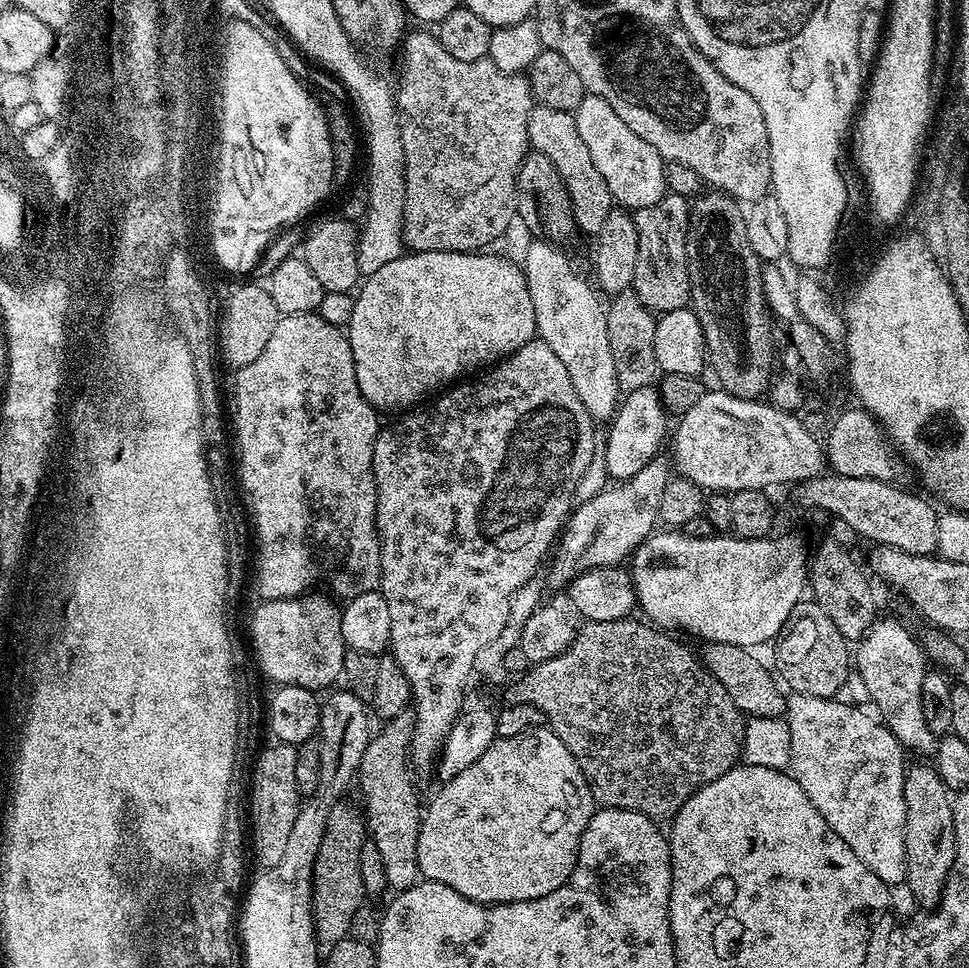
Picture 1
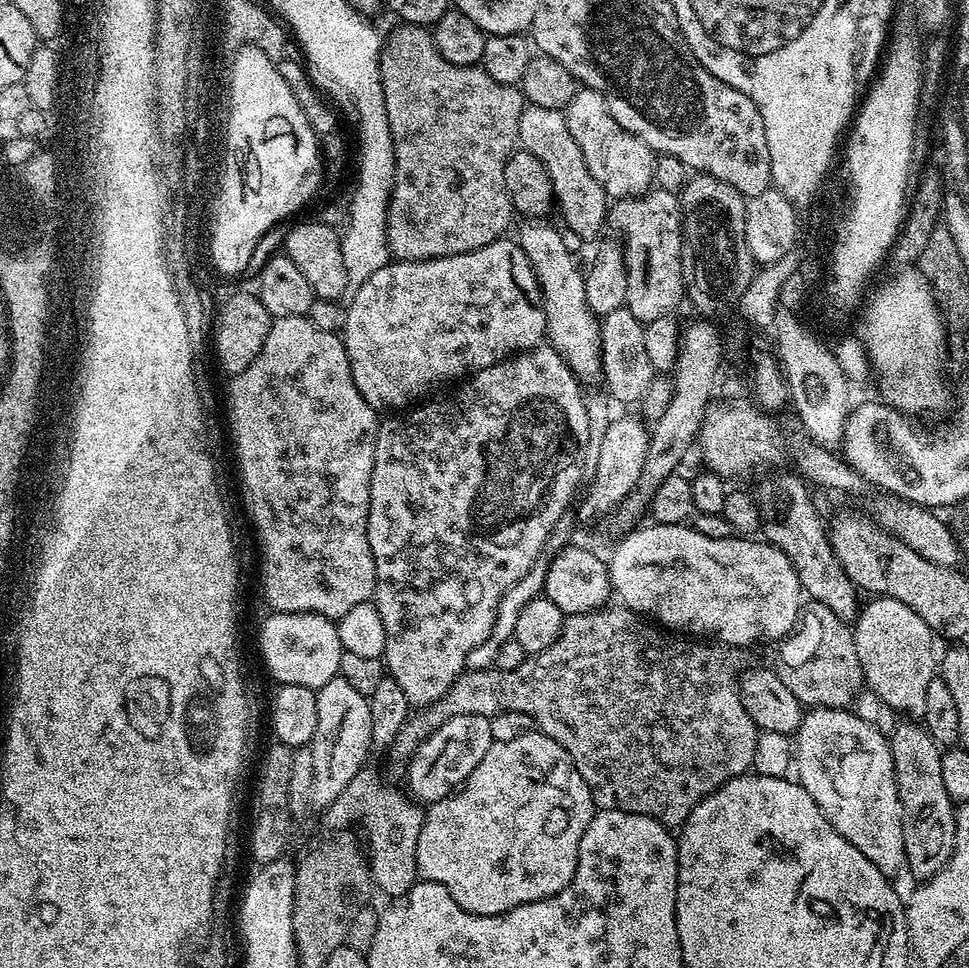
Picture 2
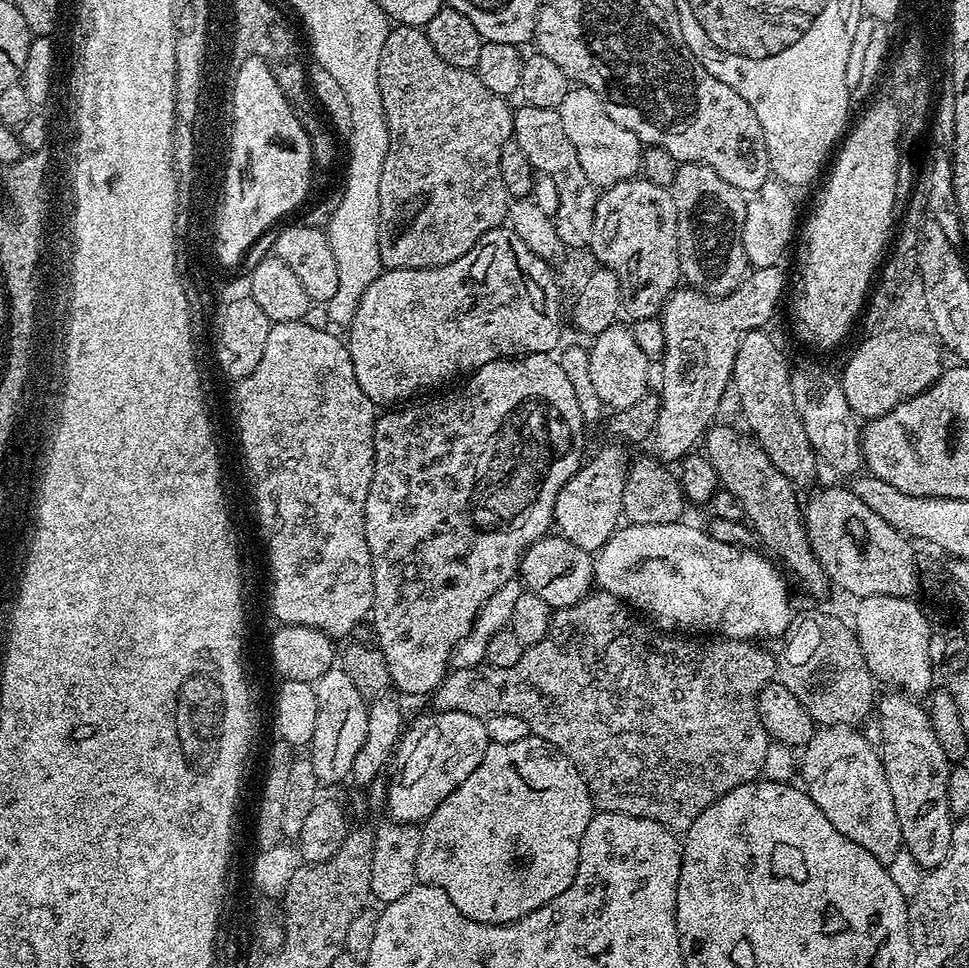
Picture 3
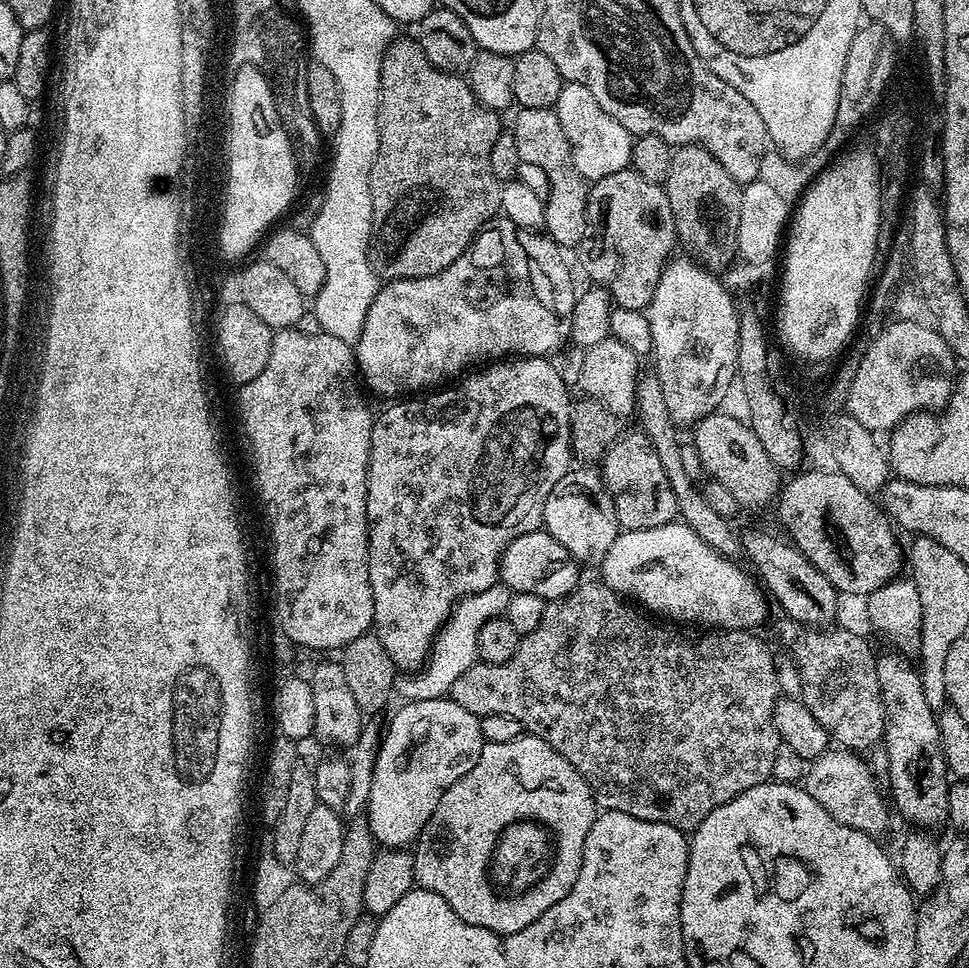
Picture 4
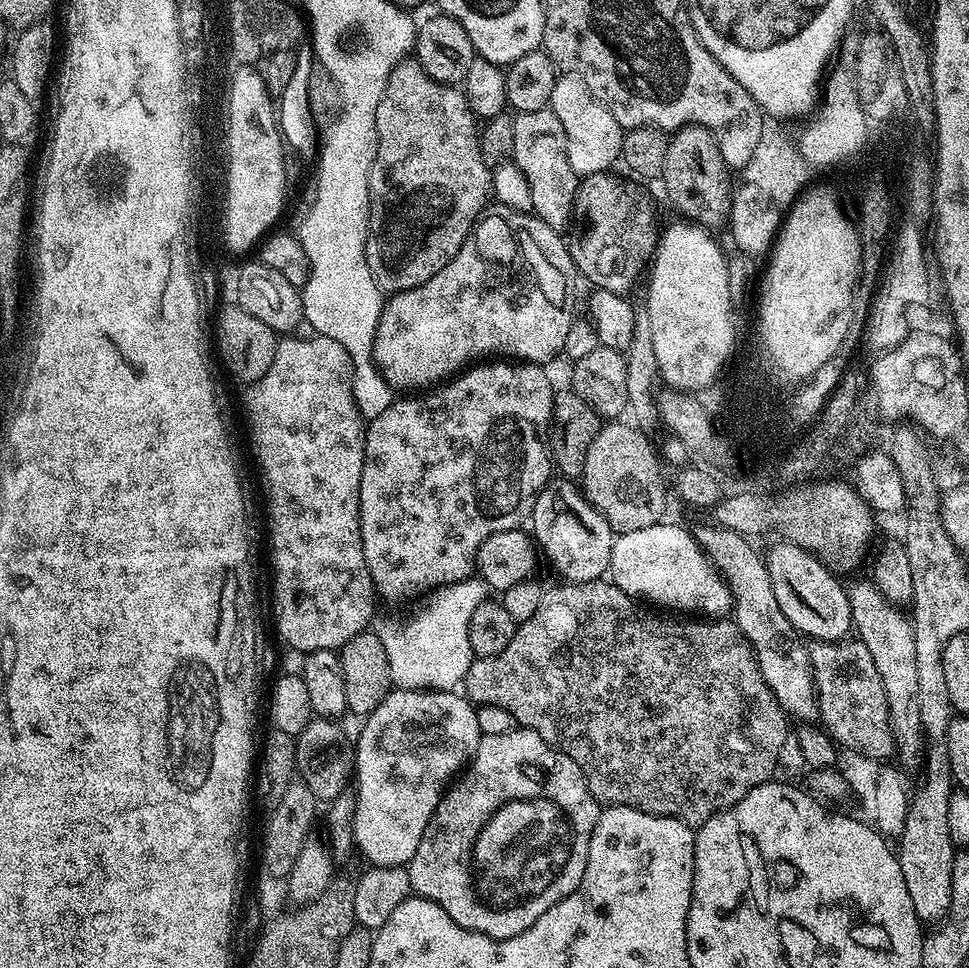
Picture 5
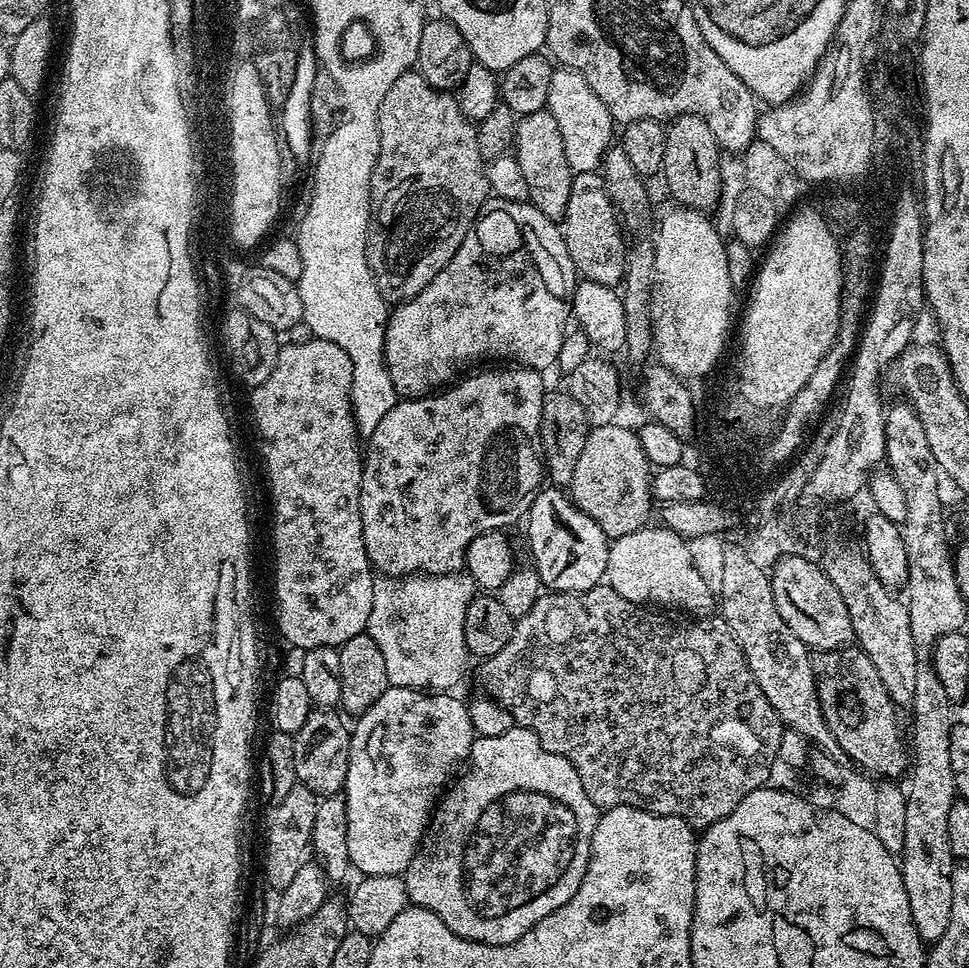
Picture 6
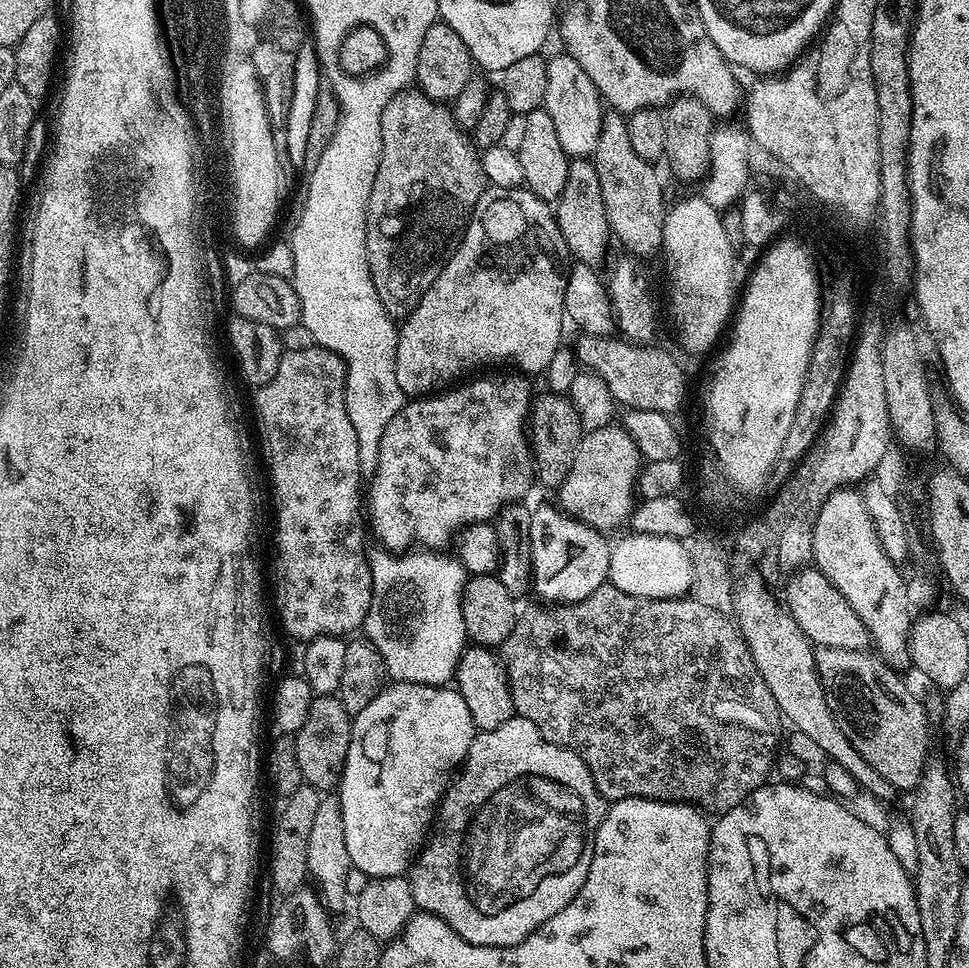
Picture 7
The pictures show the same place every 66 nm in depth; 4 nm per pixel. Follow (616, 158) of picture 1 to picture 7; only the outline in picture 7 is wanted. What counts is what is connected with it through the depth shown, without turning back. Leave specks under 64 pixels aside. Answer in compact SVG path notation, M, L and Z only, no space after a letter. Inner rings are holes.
M567 54L547 57L546 98L544 109L554 122L558 138L562 141L562 150L570 158L588 158L598 146L598 136L602 134L602 118L606 108L600 99L600 92L590 82L586 70L574 62Z

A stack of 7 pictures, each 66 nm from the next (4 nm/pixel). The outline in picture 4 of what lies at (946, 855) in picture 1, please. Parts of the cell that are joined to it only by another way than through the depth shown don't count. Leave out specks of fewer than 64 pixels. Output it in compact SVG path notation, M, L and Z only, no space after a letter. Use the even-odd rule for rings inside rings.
M890 650L894 652L888 652L877 655L876 657L876 669L878 670L878 682L880 683L880 701L884 704L884 738L882 741L882 749L884 748L884 756L888 759L888 784L892 787L892 796L890 792L890 800L896 808L905 816L906 819L920 830L933 830L939 824L943 825L948 818L948 811L946 810L946 794L948 793L948 786L950 783L950 773L948 771L948 763L946 758L942 754L942 742L940 741L940 735L938 734L938 722L936 721L937 713L932 709L930 704L926 702L926 694L922 694L922 682L920 681L920 673L915 667L912 668L899 656L899 651Z

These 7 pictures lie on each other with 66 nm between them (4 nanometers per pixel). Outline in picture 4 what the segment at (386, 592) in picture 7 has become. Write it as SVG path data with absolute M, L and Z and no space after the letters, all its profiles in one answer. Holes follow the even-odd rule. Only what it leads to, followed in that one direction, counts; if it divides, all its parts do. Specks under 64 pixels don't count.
M497 582L492 587L482 590L473 596L466 596L452 610L451 616L443 628L436 633L432 641L432 651L429 652L426 667L423 670L413 671L411 674L400 674L396 678L394 689L397 697L409 700L438 700L447 697L452 691L454 682L470 670L470 666L477 663L476 647L478 634L481 628L494 619L495 616L504 616L508 611L508 603L513 593L503 584Z

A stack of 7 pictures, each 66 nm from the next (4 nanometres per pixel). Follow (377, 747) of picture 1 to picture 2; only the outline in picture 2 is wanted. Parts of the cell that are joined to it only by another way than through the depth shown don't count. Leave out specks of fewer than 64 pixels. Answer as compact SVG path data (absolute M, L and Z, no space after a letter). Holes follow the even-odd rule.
M365 766L350 778L346 790L338 794L327 808L321 811L322 824L328 832L345 831L352 822L361 824L368 835L366 859L368 871L372 873L372 883L388 895L395 898L406 894L418 883L416 871L416 851L418 834L422 834L422 822L425 809L403 787L395 788L380 777L373 766Z

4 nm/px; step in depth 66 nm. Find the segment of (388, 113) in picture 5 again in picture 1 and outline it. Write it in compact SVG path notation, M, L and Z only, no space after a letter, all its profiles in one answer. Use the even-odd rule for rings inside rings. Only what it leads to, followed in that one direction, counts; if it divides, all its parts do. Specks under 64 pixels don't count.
M409 31L399 45L400 81L394 84L396 110L400 114L400 133L404 151L404 213L402 214L402 234L405 249L414 252L479 252L487 249L508 227L512 219L517 219L516 211L516 175L522 166L525 156L530 151L528 143L528 116L534 107L532 87L528 85L527 75L518 72L507 72L494 66L490 59L462 62L453 58L440 44L431 31Z

